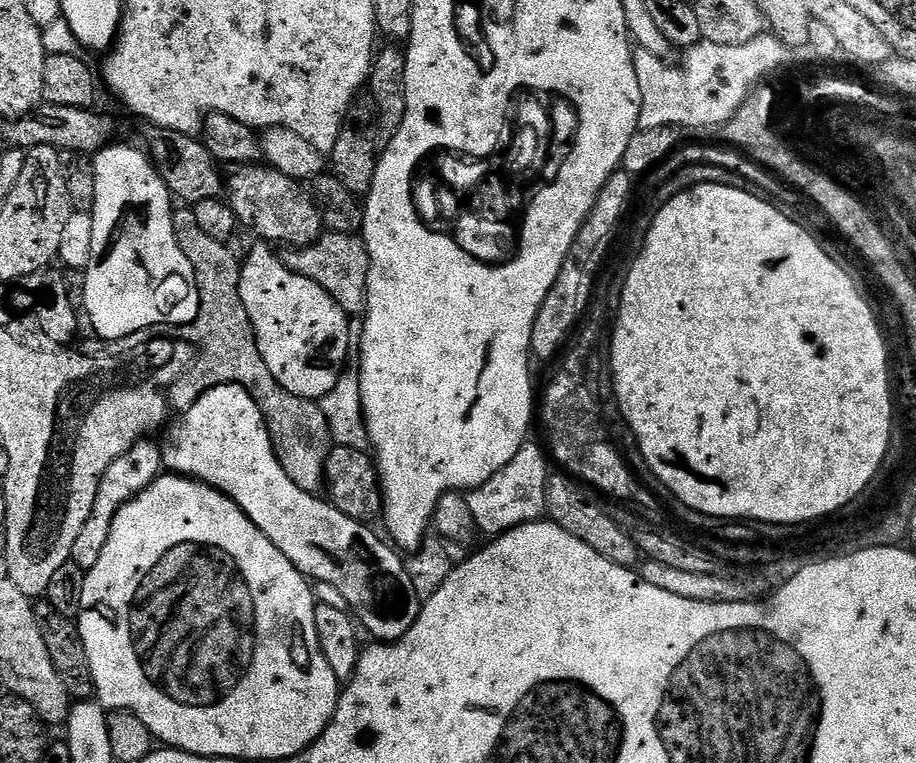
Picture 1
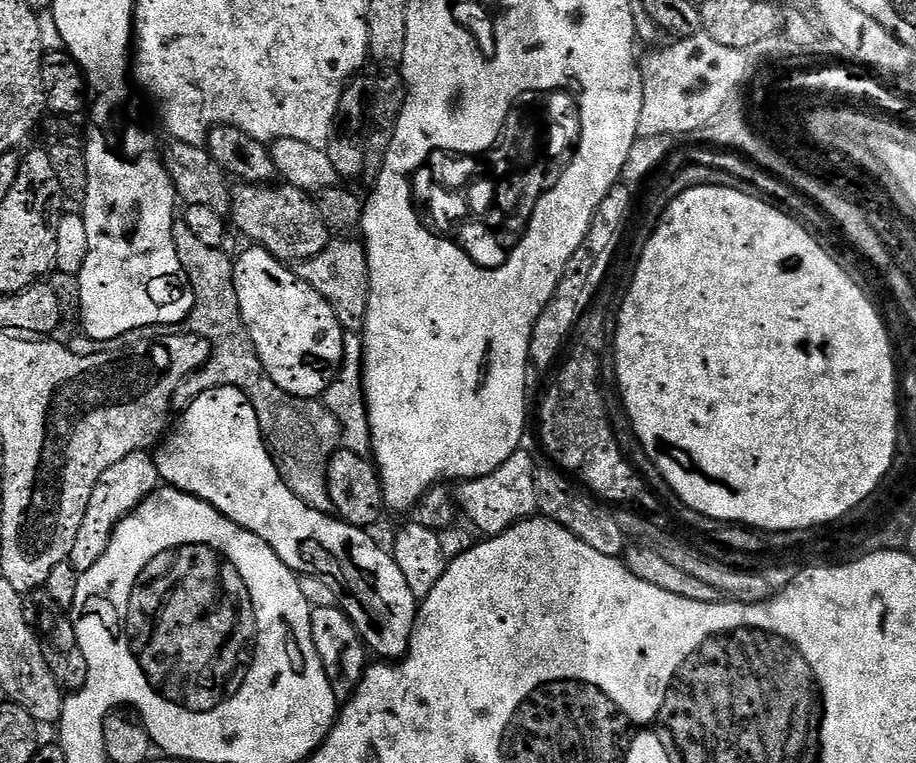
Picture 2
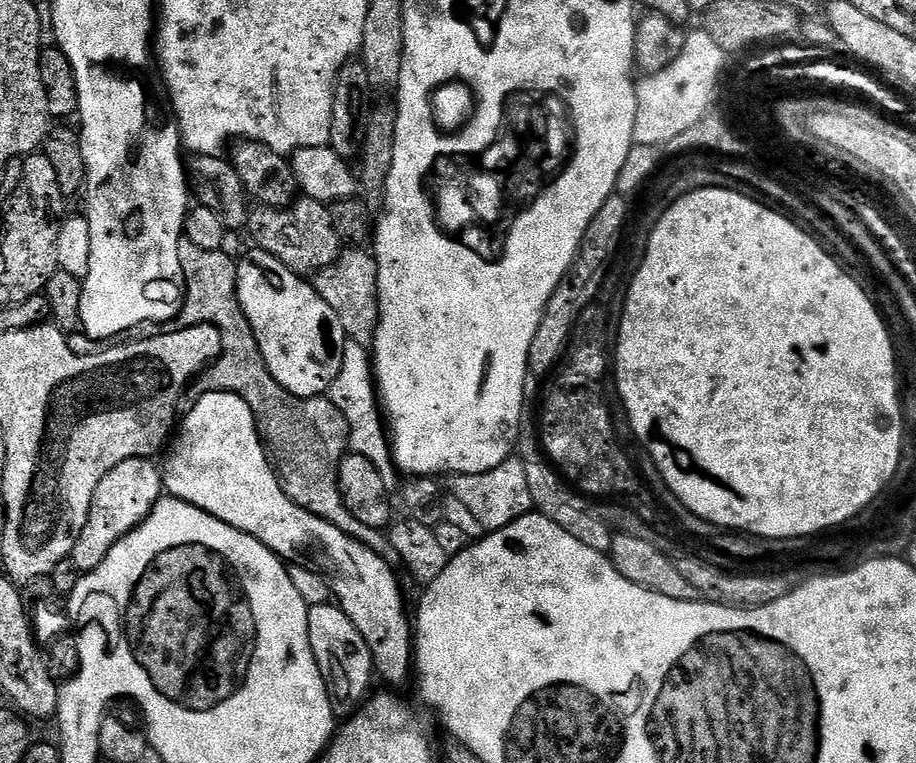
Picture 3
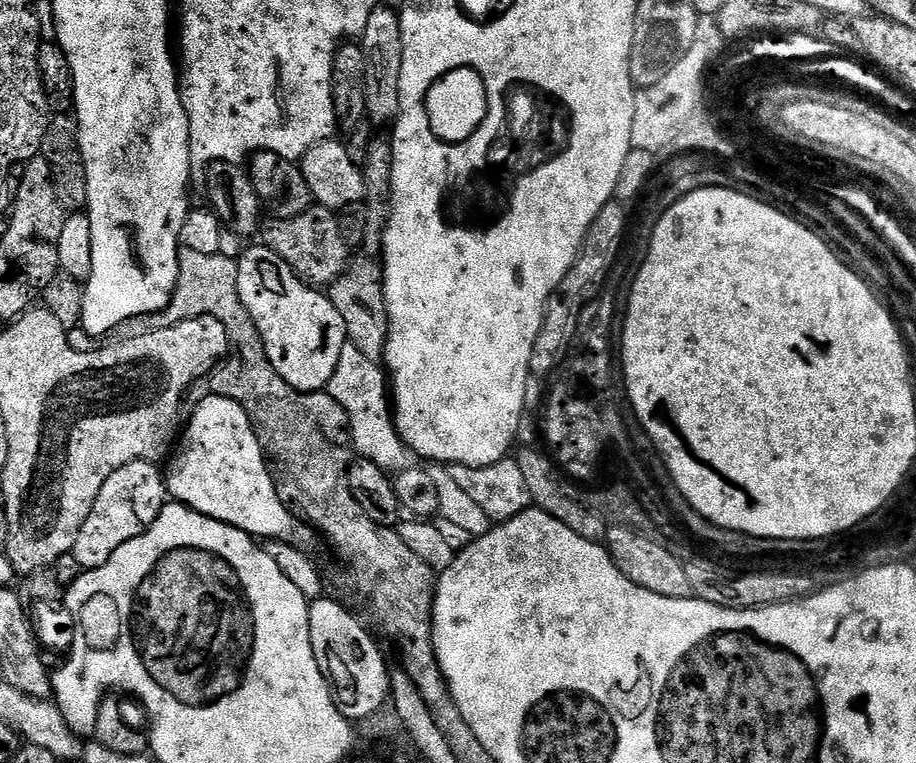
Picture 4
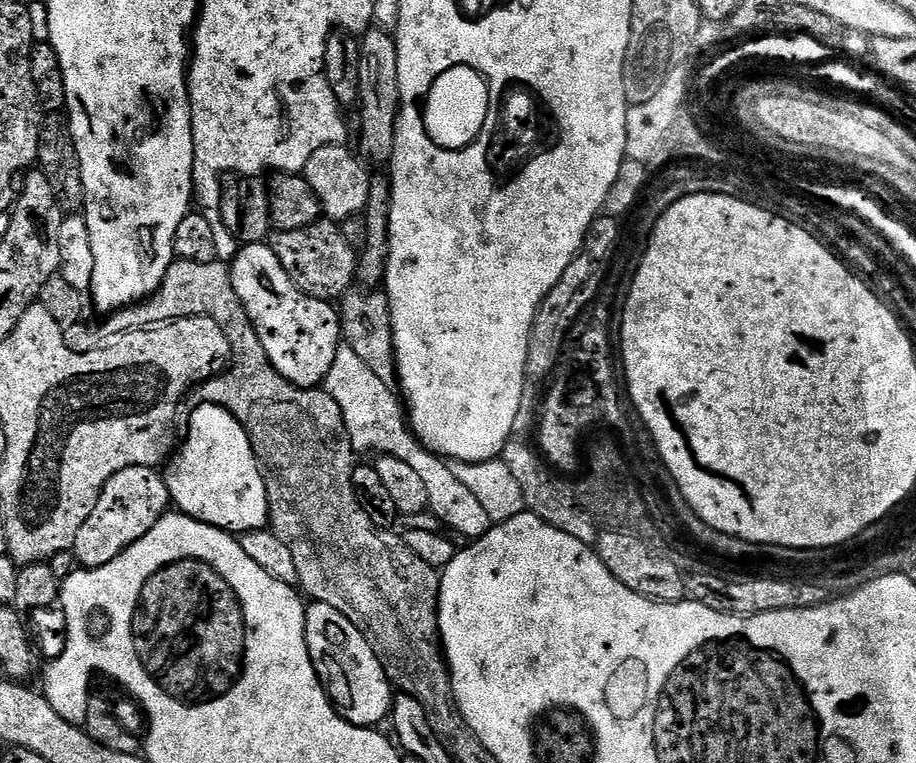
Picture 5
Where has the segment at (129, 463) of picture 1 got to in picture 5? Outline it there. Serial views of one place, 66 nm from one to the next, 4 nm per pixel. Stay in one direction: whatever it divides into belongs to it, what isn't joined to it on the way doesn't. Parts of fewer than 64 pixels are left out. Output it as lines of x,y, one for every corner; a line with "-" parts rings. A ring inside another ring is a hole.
134,466
114,474
106,482
94,506
94,514
82,522
82,530
78,530
78,538
74,538
70,552
75,563
87,570
114,562
120,552
146,535
169,508
168,487
164,485
164,477
156,468

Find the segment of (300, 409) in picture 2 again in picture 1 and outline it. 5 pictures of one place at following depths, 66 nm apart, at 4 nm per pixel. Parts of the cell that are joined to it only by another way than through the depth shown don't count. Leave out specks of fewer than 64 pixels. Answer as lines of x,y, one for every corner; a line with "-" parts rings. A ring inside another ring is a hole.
177,207
173,211
172,221
174,238
178,238
182,254
186,254
186,258
190,258
190,266
194,266
200,309
198,318
194,318
192,324
183,325
178,332
179,339
192,345
197,354
189,371
166,390
171,411
176,414
187,412
206,390
214,386
242,386
242,390
254,398
258,410
262,410
274,454
282,470
286,470
286,478
290,478
298,490
319,493
324,488
326,458
334,447
326,414
322,414
317,401
298,399
277,382
274,374
270,374
270,366
266,366
258,350
250,314
246,314
246,306
242,306
241,257
236,257
225,241
215,240
210,238
210,234
205,234
202,226
198,226
198,218
194,218
191,207

